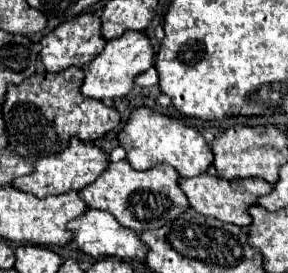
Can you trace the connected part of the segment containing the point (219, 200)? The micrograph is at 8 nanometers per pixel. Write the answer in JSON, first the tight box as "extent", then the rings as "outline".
{"extent":[180,174,272,226],"outline":[[[200,174],[200,176],[194,176],[194,178],[184,178],[184,180],[180,180],[180,188],[184,190],[190,206],[198,214],[208,216],[208,218],[216,218],[220,222],[236,224],[236,226],[248,226],[252,222],[252,218],[248,214],[248,206],[252,206],[258,196],[268,194],[272,190],[272,186],[266,184],[262,178],[224,180],[224,178],[210,176],[210,174]]]}

